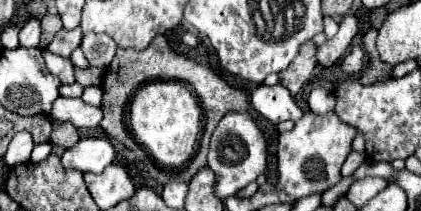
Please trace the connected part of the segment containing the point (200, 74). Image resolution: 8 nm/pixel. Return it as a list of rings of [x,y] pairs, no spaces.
[[[164,35],[154,37],[154,41],[142,51],[138,51],[138,49],[118,49],[116,57],[110,63],[106,73],[114,73],[114,99],[128,99],[130,93],[132,93],[132,87],[136,89],[136,87],[140,87],[142,83],[146,83],[150,79],[178,79],[178,81],[186,81],[188,85],[194,87],[196,95],[202,101],[202,109],[204,109],[204,115],[206,115],[206,129],[204,129],[204,135],[200,139],[198,153],[188,163],[188,167],[180,171],[180,179],[184,179],[184,181],[190,181],[190,177],[194,177],[194,173],[198,173],[198,169],[202,169],[206,165],[208,141],[210,141],[210,135],[212,135],[214,127],[218,125],[218,121],[228,111],[248,113],[248,109],[250,109],[250,103],[248,103],[248,97],[246,97],[244,91],[230,87],[224,79],[220,79],[216,73],[212,73],[204,63],[198,63],[198,61],[194,61],[190,57],[174,53]]]

